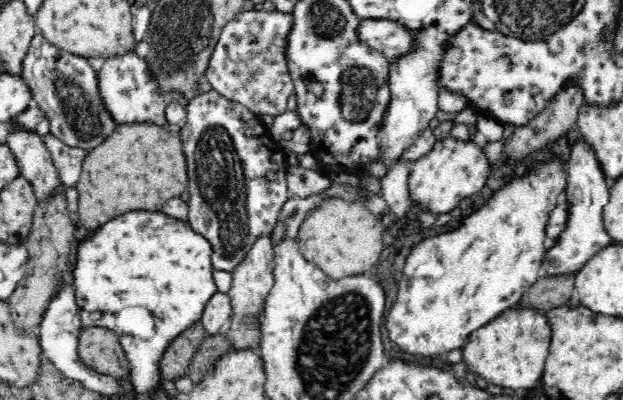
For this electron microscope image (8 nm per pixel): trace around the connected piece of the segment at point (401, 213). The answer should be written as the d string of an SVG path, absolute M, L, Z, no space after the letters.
M399 161L400 163L393 167L385 178L381 179L383 184L382 197L398 219L409 217L412 200L408 188L412 164Z

